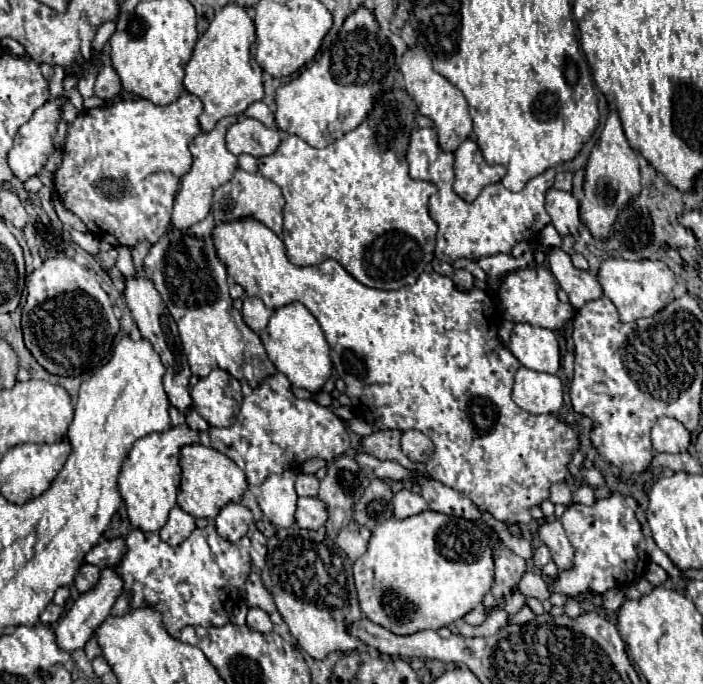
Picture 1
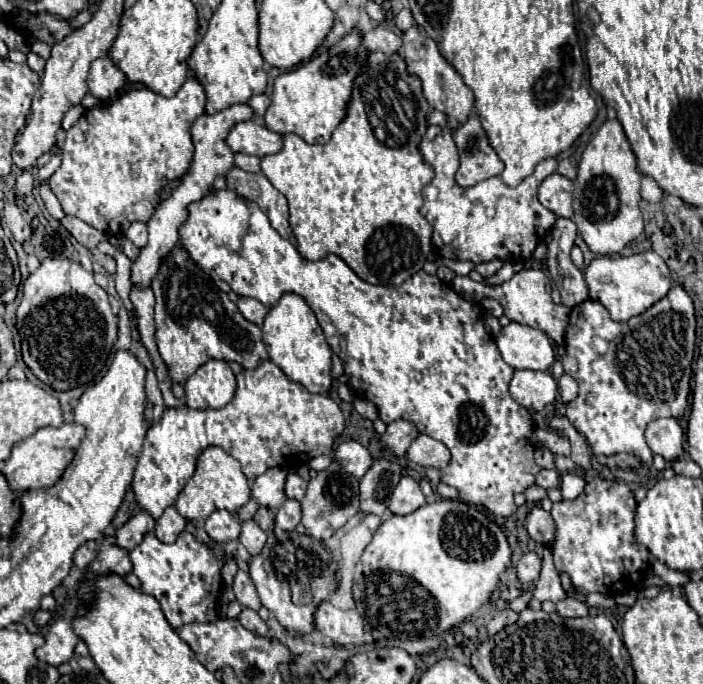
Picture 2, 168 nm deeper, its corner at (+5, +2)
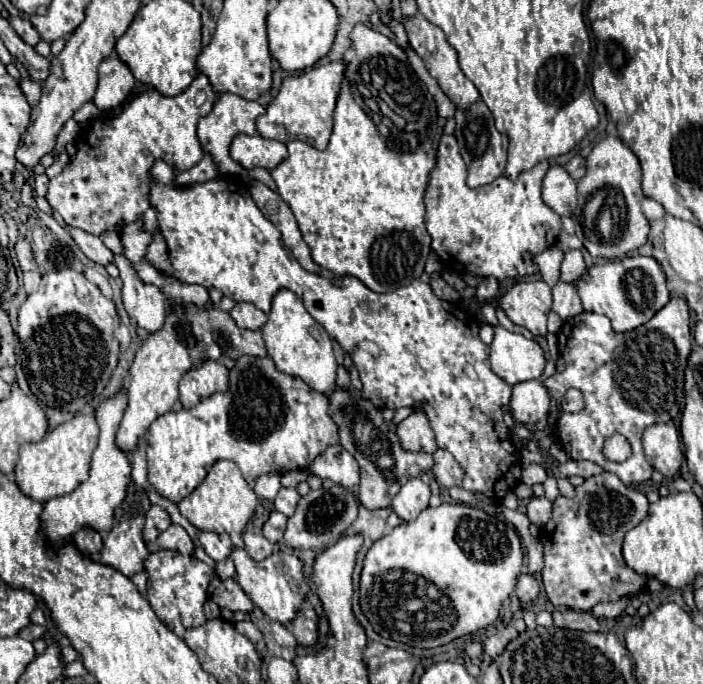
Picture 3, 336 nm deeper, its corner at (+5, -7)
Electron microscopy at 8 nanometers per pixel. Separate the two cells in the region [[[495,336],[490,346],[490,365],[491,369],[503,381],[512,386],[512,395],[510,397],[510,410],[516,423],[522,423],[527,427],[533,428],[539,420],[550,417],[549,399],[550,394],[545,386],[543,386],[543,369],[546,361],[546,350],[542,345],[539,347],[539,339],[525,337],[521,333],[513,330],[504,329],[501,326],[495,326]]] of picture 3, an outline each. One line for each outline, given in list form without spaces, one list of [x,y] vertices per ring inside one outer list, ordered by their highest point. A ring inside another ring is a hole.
[[[495,326],[494,330],[489,354],[494,373],[511,386],[541,378],[546,363],[545,347],[539,347],[541,341],[501,326]]]
[[[532,379],[512,385],[510,410],[516,423],[533,428],[539,420],[550,417],[550,394],[543,380]]]

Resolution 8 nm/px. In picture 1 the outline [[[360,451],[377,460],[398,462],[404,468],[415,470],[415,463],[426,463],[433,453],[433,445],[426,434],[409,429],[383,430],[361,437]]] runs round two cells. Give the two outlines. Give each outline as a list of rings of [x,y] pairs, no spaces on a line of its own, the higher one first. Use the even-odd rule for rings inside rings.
[[[418,430],[402,431],[400,443],[403,454],[415,463],[426,463],[433,453],[430,438]]]
[[[401,430],[373,432],[369,436],[361,437],[360,451],[374,456],[377,460],[391,460],[398,462],[404,468],[415,470],[415,462],[409,460],[408,456],[402,452],[401,434]]]

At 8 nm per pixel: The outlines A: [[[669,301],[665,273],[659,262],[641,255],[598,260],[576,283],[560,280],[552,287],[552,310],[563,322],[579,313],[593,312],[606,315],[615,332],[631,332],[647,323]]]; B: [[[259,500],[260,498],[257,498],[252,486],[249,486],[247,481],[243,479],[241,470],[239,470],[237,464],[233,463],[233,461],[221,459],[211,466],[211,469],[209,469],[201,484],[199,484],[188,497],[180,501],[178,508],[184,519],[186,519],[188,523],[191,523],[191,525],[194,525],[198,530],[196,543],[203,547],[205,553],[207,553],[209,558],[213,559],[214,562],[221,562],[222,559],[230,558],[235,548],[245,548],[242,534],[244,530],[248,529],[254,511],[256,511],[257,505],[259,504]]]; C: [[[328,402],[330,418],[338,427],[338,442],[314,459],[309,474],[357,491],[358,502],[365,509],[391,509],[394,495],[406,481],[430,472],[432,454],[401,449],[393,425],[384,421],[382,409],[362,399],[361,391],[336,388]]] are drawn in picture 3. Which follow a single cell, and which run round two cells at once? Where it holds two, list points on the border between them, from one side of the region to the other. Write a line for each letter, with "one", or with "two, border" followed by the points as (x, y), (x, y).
A: two, border (574, 284), (579, 298), (584, 311)
B: two, border (198, 532), (202, 530), (226, 532), (236, 547)
C: two, border (339, 441), (356, 460), (358, 465), (359, 484), (357, 490)

